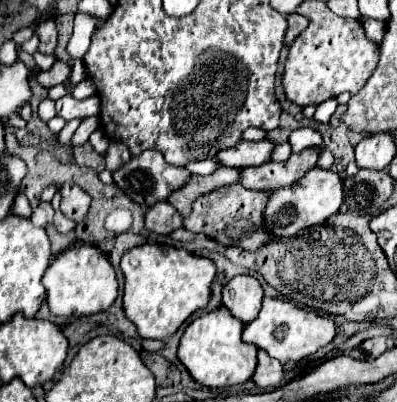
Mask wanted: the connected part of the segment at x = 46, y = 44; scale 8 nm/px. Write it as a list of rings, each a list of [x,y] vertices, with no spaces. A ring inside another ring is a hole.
[[[42,20],[36,26],[36,34],[40,36],[40,52],[42,54],[54,54],[56,50],[56,40],[58,40],[58,32],[56,32],[56,24],[54,20]]]

